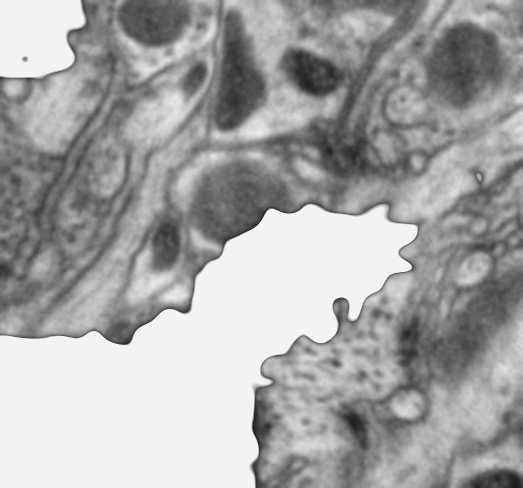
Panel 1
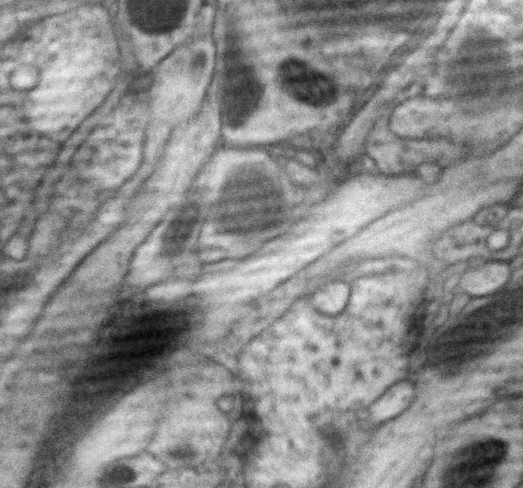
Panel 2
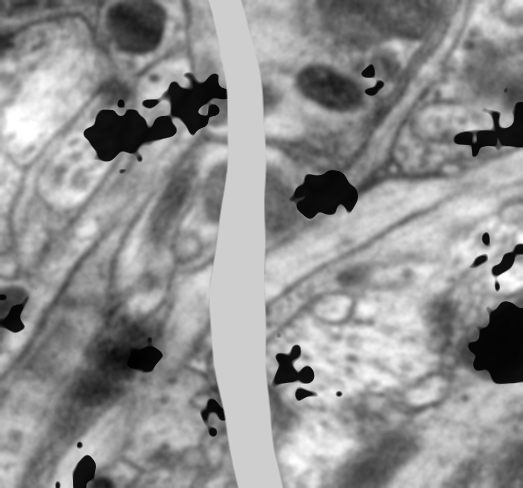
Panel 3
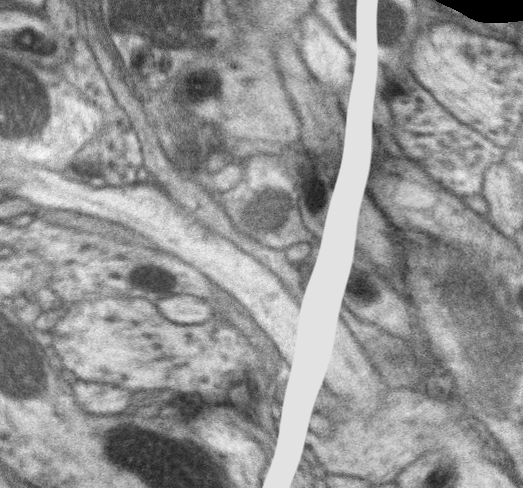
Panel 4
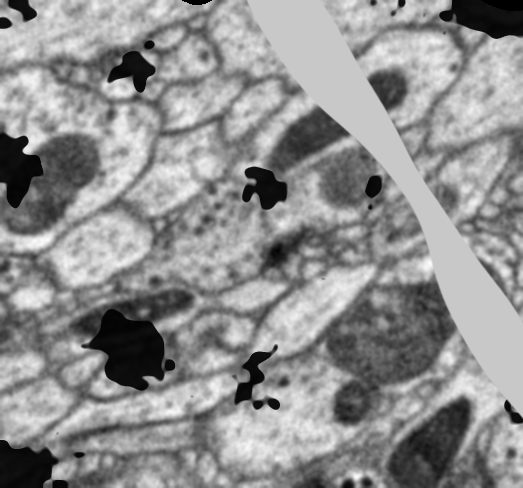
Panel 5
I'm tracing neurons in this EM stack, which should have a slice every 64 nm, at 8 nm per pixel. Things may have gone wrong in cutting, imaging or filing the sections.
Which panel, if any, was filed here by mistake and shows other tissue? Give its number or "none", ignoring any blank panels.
5

